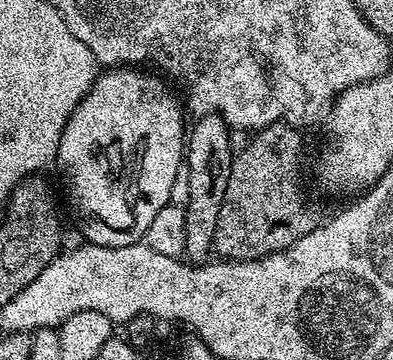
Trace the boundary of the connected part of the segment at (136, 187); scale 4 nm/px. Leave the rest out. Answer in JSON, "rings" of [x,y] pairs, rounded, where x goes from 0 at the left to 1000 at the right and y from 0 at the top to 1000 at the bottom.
{"rings":[[[288,186],[244,217],[221,267],[176,325],[140,428],[140,453],[170,517],[181,586],[191,594],[188,617],[229,683],[316,686],[356,672],[389,603],[435,564],[440,508],[455,464],[471,453],[466,319],[471,297],[458,267],[402,206],[338,186]]]}

